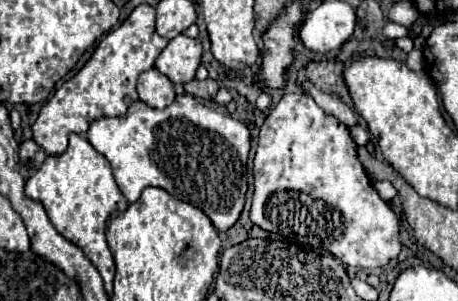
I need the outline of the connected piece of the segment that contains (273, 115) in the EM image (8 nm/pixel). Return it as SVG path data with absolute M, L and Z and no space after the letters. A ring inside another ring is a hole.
M283 95L283 99L269 111L259 133L253 177L255 191L249 219L257 227L311 249L325 249L351 267L383 267L401 253L399 219L369 183L357 157L357 143L347 125L325 113L311 95Z

